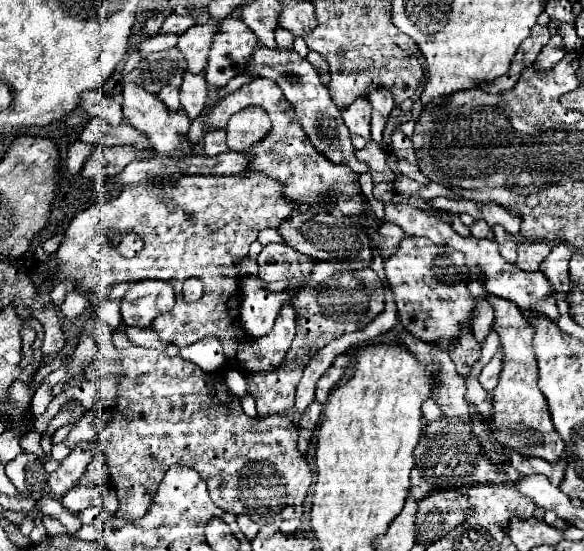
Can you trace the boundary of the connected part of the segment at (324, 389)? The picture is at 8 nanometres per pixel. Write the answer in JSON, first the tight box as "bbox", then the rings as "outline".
{"bbox":[316,368,348,404],"outline":[[[328,368],[326,374],[322,374],[322,378],[320,378],[318,384],[316,384],[316,400],[318,400],[320,404],[324,404],[324,402],[328,400],[330,390],[332,390],[334,386],[338,386],[338,382],[346,380],[346,376],[348,376],[348,374],[346,374],[344,368]]]}

